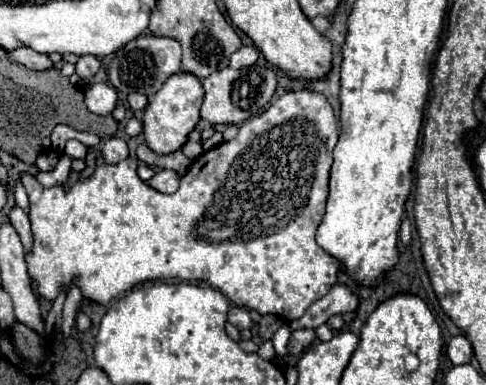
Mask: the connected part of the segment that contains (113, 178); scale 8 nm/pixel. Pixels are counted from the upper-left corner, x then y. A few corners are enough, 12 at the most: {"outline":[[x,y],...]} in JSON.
{"outline":[[287,91],[173,195],[21,171],[53,301],[153,279],[299,319],[339,123]]}

